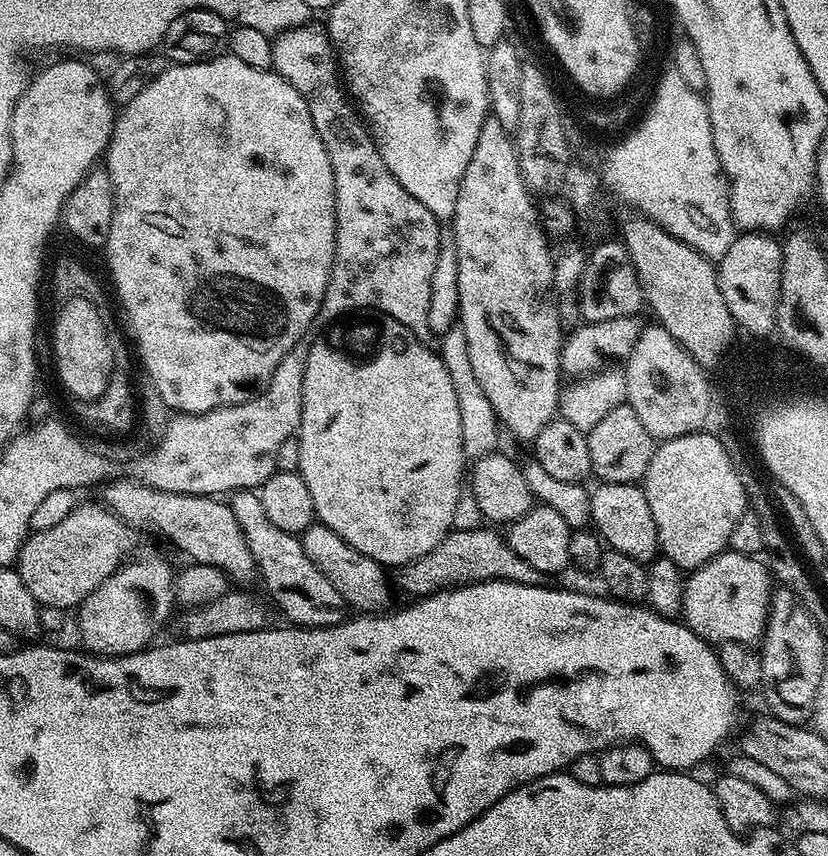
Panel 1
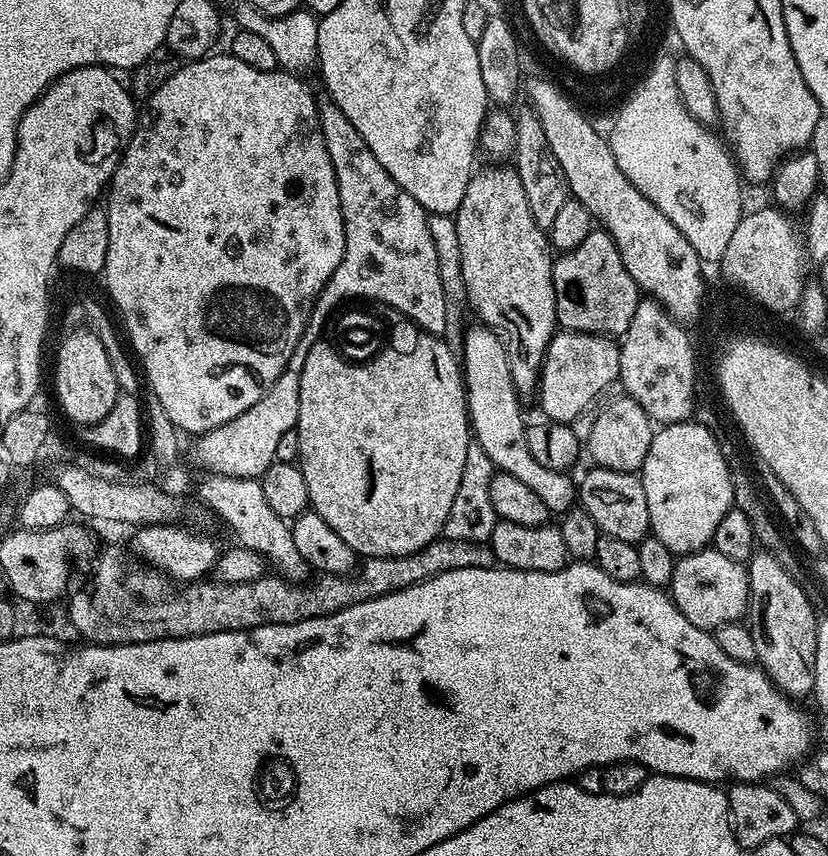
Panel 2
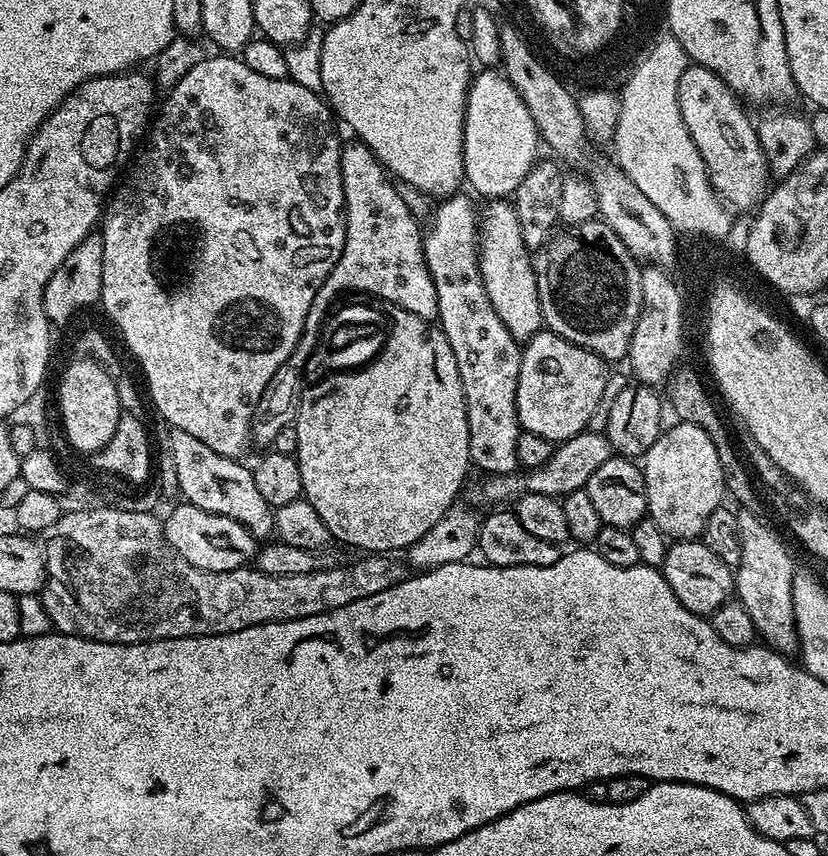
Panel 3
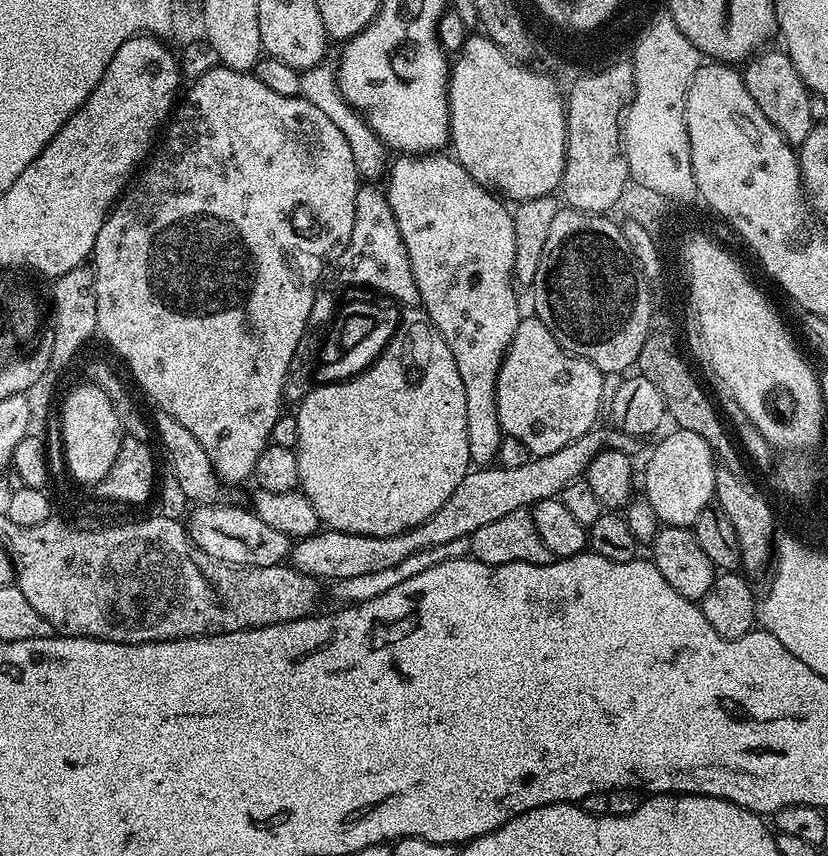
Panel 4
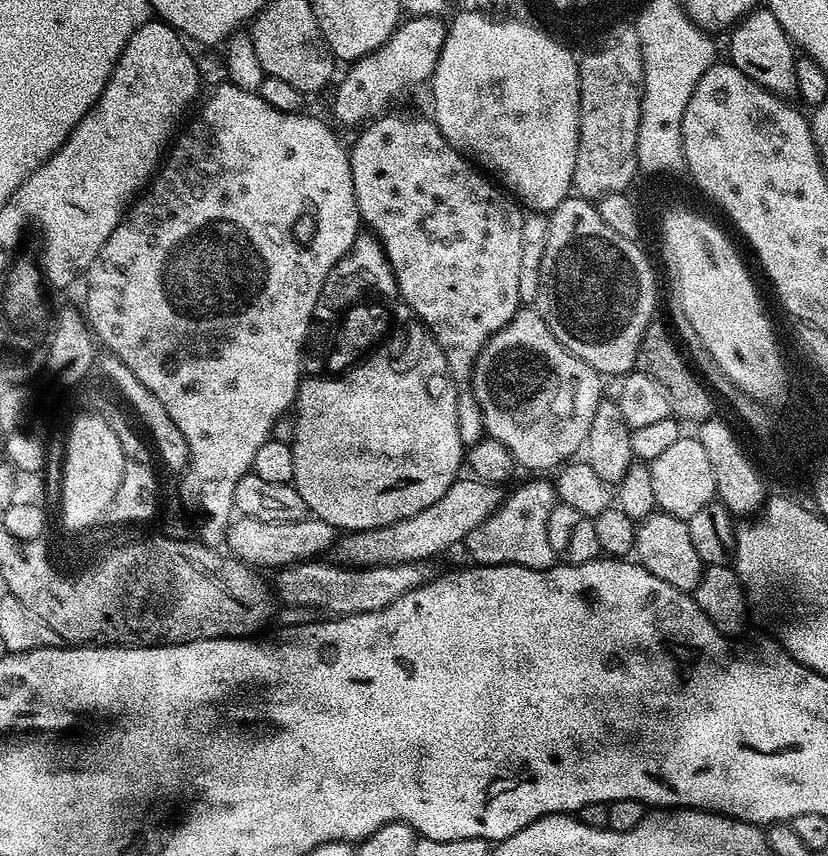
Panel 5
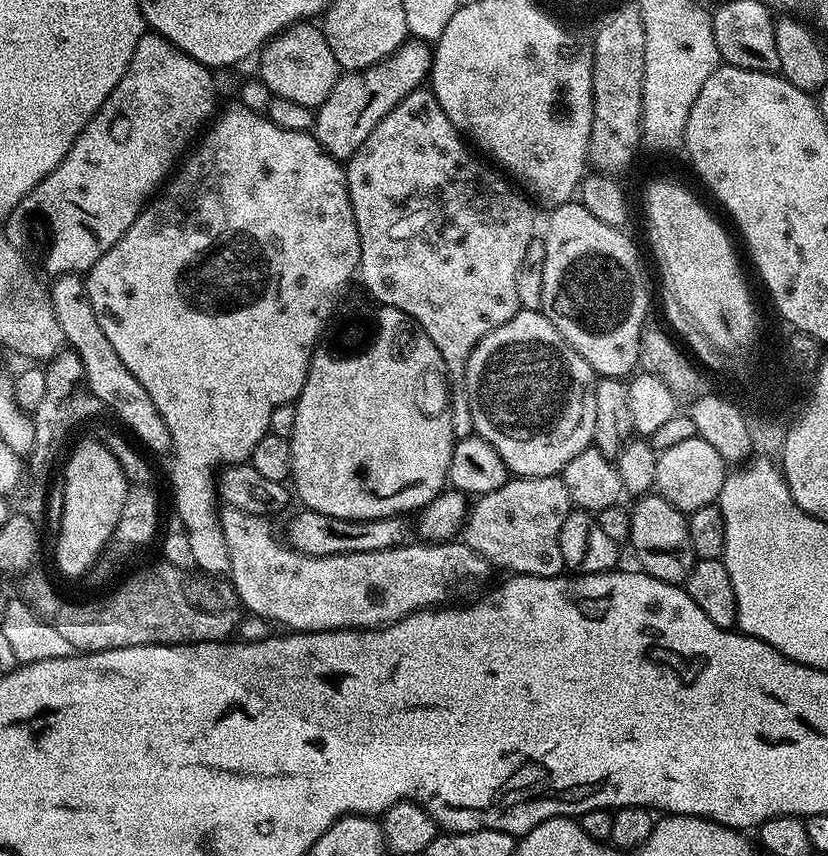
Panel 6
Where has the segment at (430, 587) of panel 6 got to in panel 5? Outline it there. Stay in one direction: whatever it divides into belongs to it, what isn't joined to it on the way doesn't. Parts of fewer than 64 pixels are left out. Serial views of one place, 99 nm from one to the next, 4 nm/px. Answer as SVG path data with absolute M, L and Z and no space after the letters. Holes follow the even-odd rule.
M305 562L279 569L280 576L274 583L285 605L305 604L336 616L353 616L363 612L377 612L390 606L402 594L425 583L424 568L419 564L378 566L377 568L345 568L335 562ZM280 591L280 592L279 592ZM328 611L328 612L327 612Z

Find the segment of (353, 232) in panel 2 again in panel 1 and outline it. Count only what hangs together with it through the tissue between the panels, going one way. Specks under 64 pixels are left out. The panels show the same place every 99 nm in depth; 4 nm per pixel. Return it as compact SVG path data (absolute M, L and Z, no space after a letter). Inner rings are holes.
M309 22L302 27L288 29L273 39L272 68L283 80L290 82L290 86L294 86L294 90L298 90L298 94L302 94L302 98L306 98L306 102L310 106L310 118L314 118L314 130L318 130L318 138L322 138L322 142L326 146L326 154L330 154L330 166L334 170L334 182L336 183L336 253L334 254L334 266L330 274L330 282L326 286L326 294L320 307L319 323L321 325L323 323L328 324L331 320L336 320L339 316L354 311L355 308L377 308L378 311L385 312L385 317L388 320L396 320L402 326L406 326L419 340L431 341L432 283L436 280L436 267L440 264L441 221L437 220L434 214L430 214L430 210L426 210L426 206L422 206L422 202L418 202L418 198L414 198L414 194L409 194L406 191L406 186L402 186L398 182L398 178L394 178L394 174L390 174L386 162L382 162L382 154L378 154L376 144L372 141L372 133L368 131L368 125L364 123L359 111L354 107L353 101L342 83L342 72L338 67L338 53L332 46L332 40L328 37L328 29L323 23L316 23Z

